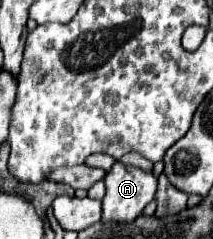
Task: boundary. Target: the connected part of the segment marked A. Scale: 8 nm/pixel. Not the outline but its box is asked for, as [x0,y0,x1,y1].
[101,162,157,222]

